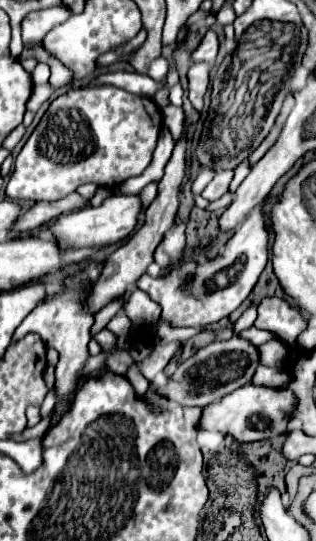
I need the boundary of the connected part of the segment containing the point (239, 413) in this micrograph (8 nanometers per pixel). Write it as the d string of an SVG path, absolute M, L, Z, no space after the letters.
M247 384L247 386L237 388L235 392L227 394L221 402L207 406L199 420L199 428L231 434L239 442L269 440L273 436L285 434L287 424L283 424L283 418L289 420L293 416L295 408L297 408L297 398L289 388L269 388L269 386Z

